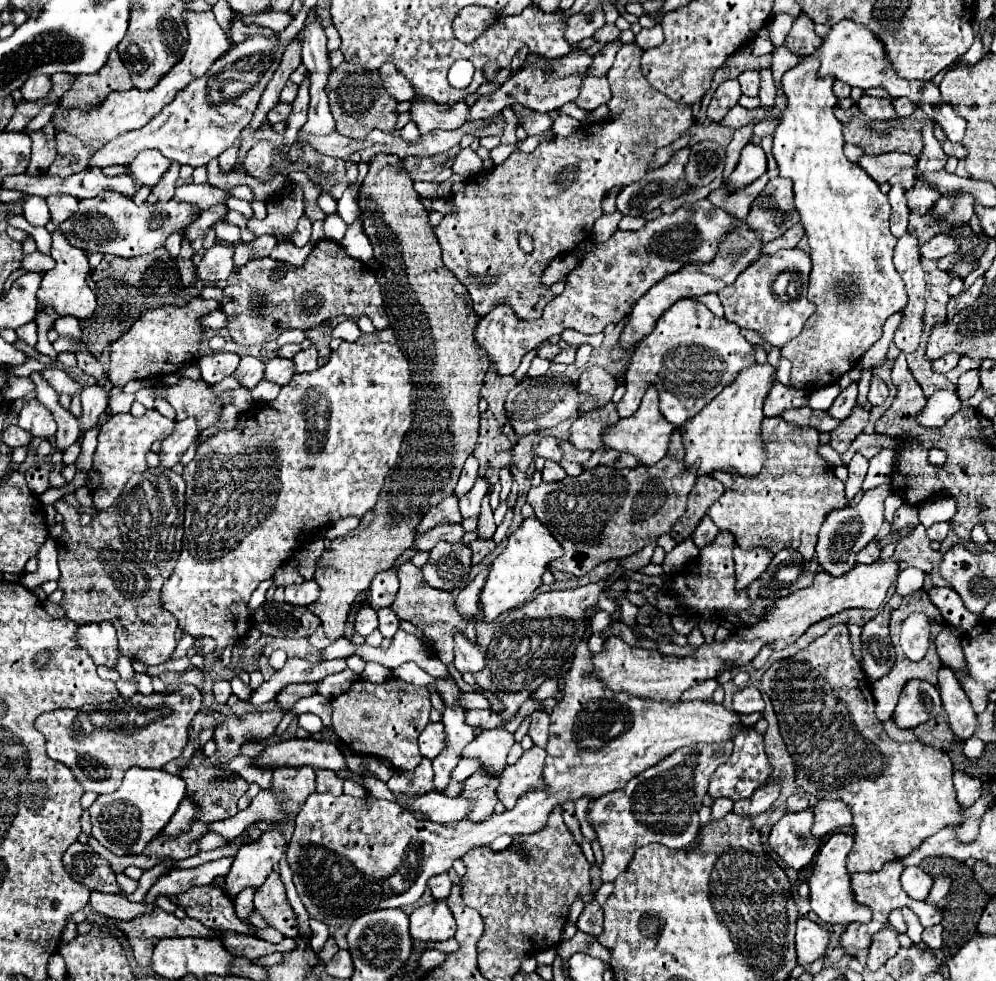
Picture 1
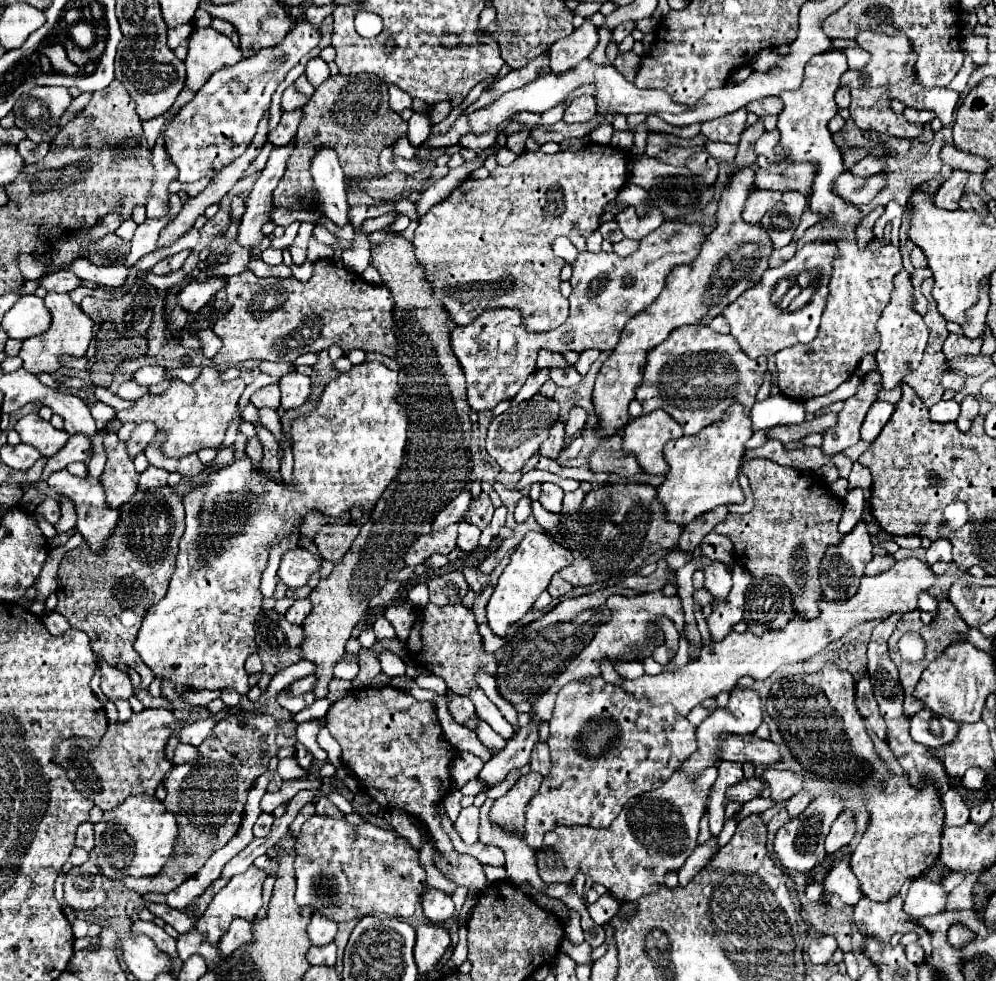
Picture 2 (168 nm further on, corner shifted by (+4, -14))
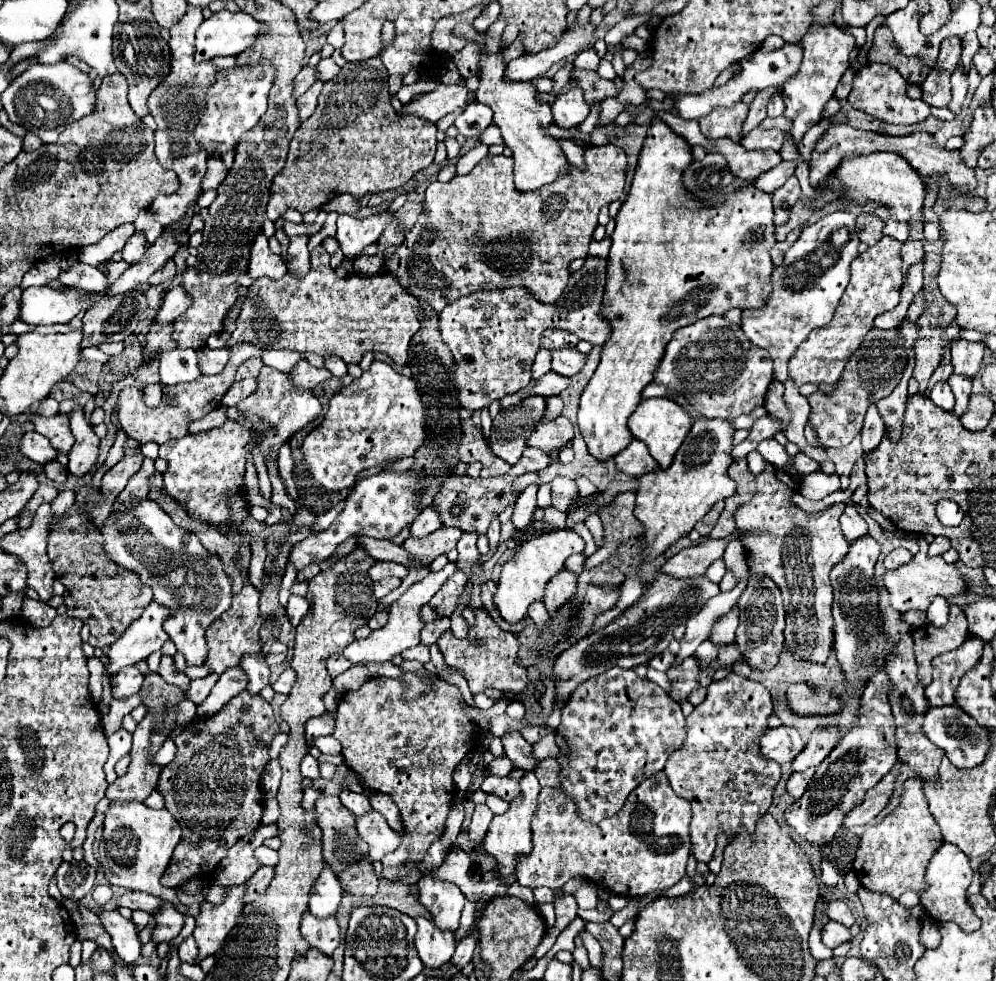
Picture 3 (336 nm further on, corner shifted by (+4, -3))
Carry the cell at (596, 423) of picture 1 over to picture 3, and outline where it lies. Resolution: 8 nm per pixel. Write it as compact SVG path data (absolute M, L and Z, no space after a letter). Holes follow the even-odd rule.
M632 439L632 443L624 451L620 451L614 461L622 473L632 477L642 477L644 473L652 473L658 469L656 459L648 453L648 447L638 439Z

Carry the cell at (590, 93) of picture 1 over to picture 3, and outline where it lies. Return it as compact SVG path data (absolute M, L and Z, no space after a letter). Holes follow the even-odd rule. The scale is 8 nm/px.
M578 87L568 89L566 93L558 95L552 103L552 117L558 127L570 129L578 127L590 113L590 107L584 103L584 95Z

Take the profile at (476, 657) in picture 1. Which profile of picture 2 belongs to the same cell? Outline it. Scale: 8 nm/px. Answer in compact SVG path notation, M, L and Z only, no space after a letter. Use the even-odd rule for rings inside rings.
M470 688L470 692L468 692L468 698L474 702L474 706L476 706L476 714L482 718L482 720L486 720L502 738L512 738L512 734L514 734L514 730L512 730L512 726L504 720L504 716L502 716L502 712L498 710L498 706L484 694L484 690L482 688Z

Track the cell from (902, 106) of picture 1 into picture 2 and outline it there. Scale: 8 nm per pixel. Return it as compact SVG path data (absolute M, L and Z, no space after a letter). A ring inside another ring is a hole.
M906 108L902 114L904 114L906 122L910 122L910 124L926 124L926 122L934 120L934 114L922 112L922 110L914 110L914 108Z

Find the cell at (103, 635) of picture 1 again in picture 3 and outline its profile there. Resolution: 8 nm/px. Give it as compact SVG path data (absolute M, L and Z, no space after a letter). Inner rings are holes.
M124 667L118 673L118 679L114 679L114 693L112 695L116 699L130 697L142 689L142 683L144 683L144 675L136 667Z

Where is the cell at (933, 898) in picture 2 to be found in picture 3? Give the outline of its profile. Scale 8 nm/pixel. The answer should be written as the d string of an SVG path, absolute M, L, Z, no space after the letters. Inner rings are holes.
M944 843L940 847L940 851L928 863L926 883L928 883L928 889L920 897L922 897L922 907L932 915L932 919L954 921L964 931L978 931L980 929L980 919L976 917L976 913L968 905L968 897L966 897L966 889L972 883L970 859L966 855L962 855L962 851L958 851L958 847L954 847L950 843Z

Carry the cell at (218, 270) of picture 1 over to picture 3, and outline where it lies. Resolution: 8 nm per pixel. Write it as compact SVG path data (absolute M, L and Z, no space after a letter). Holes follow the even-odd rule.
M176 285L176 287L172 287L172 289L166 293L166 297L164 297L164 301L162 301L162 307L160 307L160 311L158 311L158 315L156 315L154 321L160 323L160 325L174 323L174 319L176 319L178 315L182 315L188 307L190 307L190 297L188 297L186 291L182 289L182 285Z

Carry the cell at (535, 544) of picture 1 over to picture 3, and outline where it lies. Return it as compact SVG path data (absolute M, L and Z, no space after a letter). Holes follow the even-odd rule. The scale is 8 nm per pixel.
M568 529L544 533L540 537L534 537L526 543L522 543L522 547L516 551L516 555L510 561L506 561L502 567L498 591L494 595L494 603L496 603L496 609L500 611L500 615L508 623L520 623L522 619L526 619L528 607L534 601L544 599L546 583L550 583L552 577L564 569L564 561L572 553L582 553L582 551L584 551L584 539L578 533L568 531Z

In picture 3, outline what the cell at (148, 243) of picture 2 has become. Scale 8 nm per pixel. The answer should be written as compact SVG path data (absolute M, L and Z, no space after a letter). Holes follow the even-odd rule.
M136 231L136 233L128 239L128 243L124 245L122 257L124 257L124 261L126 261L128 265L134 265L134 263L138 263L138 261L144 257L144 253L146 253L146 237L144 237L144 233Z

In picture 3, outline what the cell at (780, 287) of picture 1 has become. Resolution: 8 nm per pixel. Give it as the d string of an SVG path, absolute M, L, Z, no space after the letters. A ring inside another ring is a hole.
M834 211L816 223L806 225L800 239L788 249L782 267L774 269L774 291L770 293L770 303L758 311L742 311L742 331L756 347L770 353L776 381L784 383L788 379L788 361L806 335L832 321L840 297L850 281L850 263L858 255L858 243L856 215L850 211Z

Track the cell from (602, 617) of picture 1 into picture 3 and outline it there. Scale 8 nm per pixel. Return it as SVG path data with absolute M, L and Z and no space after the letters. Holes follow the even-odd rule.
M647 665L647 678L653 682L655 682L657 685L659 685L662 689L664 689L666 692L670 692L671 687L669 680L665 674L665 672L656 671L655 669L652 669L650 666Z

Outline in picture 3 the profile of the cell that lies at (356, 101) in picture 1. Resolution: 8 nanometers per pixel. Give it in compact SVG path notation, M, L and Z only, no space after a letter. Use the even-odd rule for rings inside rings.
M372 57L368 61L346 63L340 69L340 75L324 85L316 111L312 113L312 117L302 121L302 127L294 133L294 139L290 141L284 171L274 177L270 203L266 209L270 221L276 223L288 209L308 213L310 209L320 207L342 193L350 193L352 197L360 199L372 191L378 193L398 189L434 161L436 127L430 123L422 123L418 117L398 117L394 107L390 105L386 79L388 75L384 63L378 57Z

